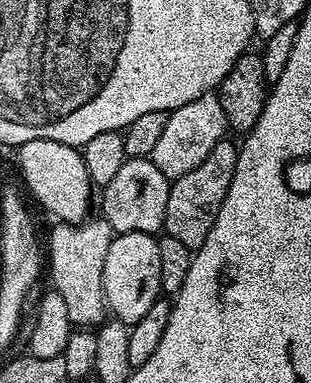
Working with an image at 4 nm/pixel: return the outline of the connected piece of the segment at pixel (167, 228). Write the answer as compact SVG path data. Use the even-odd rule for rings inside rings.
M223 140L208 152L205 160L200 160L192 172L184 172L184 176L173 179L168 192L168 212L164 212L164 233L180 240L184 248L197 252L204 240L208 240L208 232L212 232L212 224L220 216L220 204L224 204L224 196L228 196L228 188L232 184L232 176L236 172L238 146Z

